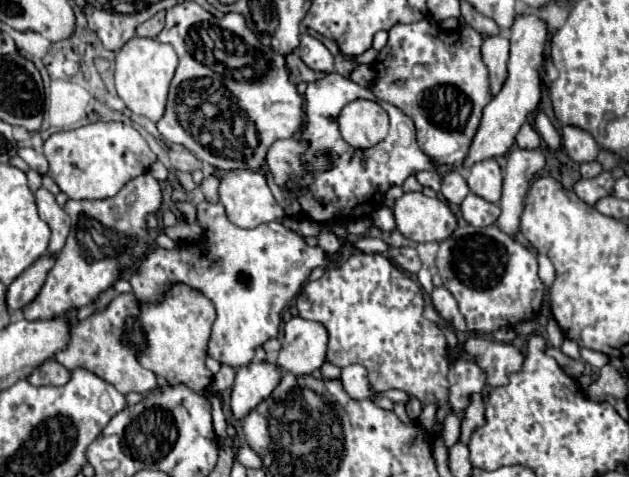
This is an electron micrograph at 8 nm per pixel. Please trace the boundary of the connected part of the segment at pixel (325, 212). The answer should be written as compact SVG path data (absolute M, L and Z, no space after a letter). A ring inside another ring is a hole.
M330 73L318 81L308 83L304 93L304 115L304 127L296 137L308 143L308 149L302 153L300 161L304 165L304 171L312 177L312 181L306 187L288 181L284 189L298 193L296 199L300 201L302 211L310 221L334 223L338 217L368 217L374 209L382 205L384 195L390 187L402 185L408 175L434 169L428 155L424 155L424 151L416 143L412 119L408 119L402 111L396 111L396 107L392 107L390 103L378 101L370 89L360 87L338 73ZM356 99L370 99L380 103L390 117L390 129L386 139L364 151L348 145L338 131L338 115L342 107L348 101Z

